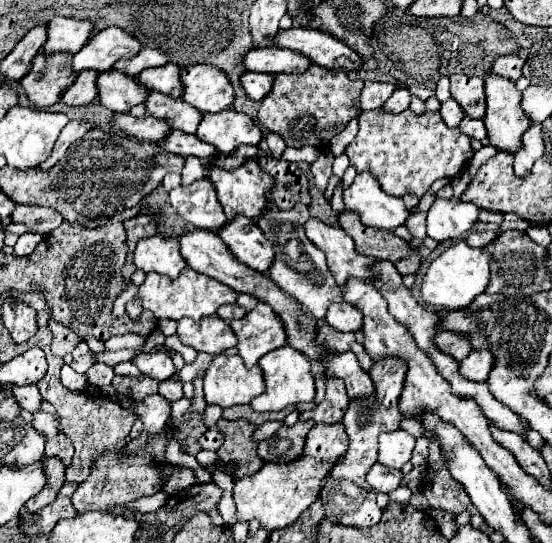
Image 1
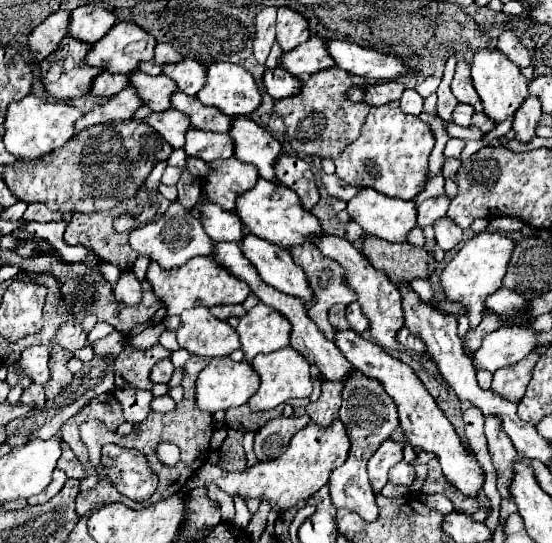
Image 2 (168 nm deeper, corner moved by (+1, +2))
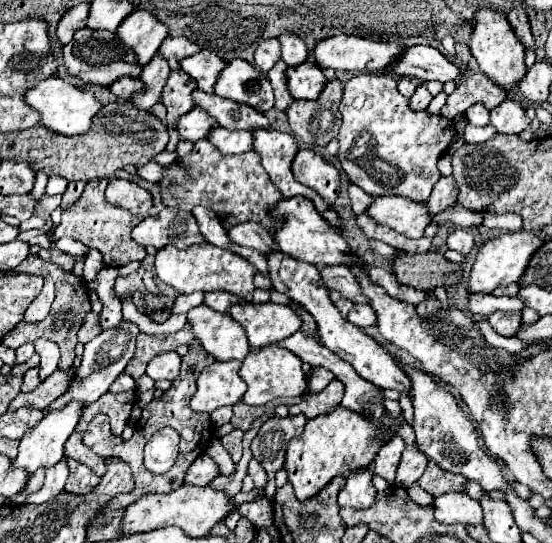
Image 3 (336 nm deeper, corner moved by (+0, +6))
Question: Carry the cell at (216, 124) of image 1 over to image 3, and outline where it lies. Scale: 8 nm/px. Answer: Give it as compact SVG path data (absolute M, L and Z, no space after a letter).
M273 128L251 130L251 134L253 134L253 150L261 156L263 168L267 170L267 174L271 176L271 182L279 188L283 198L305 196L315 204L317 212L331 226L339 226L339 218L331 210L331 206L325 204L319 198L319 194L315 194L315 190L295 182L295 178L291 174L291 162L293 162L299 148L297 148L293 136L285 134L285 132L279 132L279 130L273 130Z

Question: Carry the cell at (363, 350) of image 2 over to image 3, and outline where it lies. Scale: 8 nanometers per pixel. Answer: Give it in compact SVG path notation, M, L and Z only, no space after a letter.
M273 250L267 256L267 266L269 266L269 278L275 290L287 294L293 302L301 304L315 318L321 342L333 354L339 354L339 358L349 362L361 378L373 382L379 388L391 388L391 390L397 390L399 394L411 392L411 382L405 370L401 368L401 364L373 336L365 334L363 330L359 330L357 326L353 326L349 320L345 320L339 314L339 310L329 300L329 290L323 286L323 280L319 278L319 268L315 264L299 262L295 258L287 258L285 254L279 254L279 250Z

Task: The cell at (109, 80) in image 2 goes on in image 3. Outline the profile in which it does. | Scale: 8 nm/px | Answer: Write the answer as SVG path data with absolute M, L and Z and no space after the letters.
M117 78L117 80L109 86L109 90L111 90L115 96L123 98L123 100L127 100L129 96L133 96L133 94L139 92L141 88L143 88L143 84L141 84L139 78Z

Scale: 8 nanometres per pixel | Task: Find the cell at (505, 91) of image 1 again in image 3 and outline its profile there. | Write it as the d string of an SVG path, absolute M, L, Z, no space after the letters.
M479 10L475 16L475 28L471 34L471 54L477 60L477 66L483 74L487 74L499 88L503 90L513 90L517 86L517 82L521 82L523 74L527 74L527 66L525 66L525 48L523 44L515 38L507 16L495 10Z

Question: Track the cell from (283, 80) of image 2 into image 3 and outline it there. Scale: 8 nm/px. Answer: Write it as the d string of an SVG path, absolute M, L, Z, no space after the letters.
M309 60L295 68L287 68L287 88L295 100L315 100L325 82L325 74Z

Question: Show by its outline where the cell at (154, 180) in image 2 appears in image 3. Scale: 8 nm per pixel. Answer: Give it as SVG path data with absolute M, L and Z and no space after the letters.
M173 70L169 74L169 80L161 94L161 104L167 108L167 128L169 128L169 136L171 136L171 140L167 144L169 152L175 152L175 148L179 144L179 136L173 130L175 120L193 108L193 102L191 102L193 90L195 90L195 80L189 74L185 74L183 70Z

